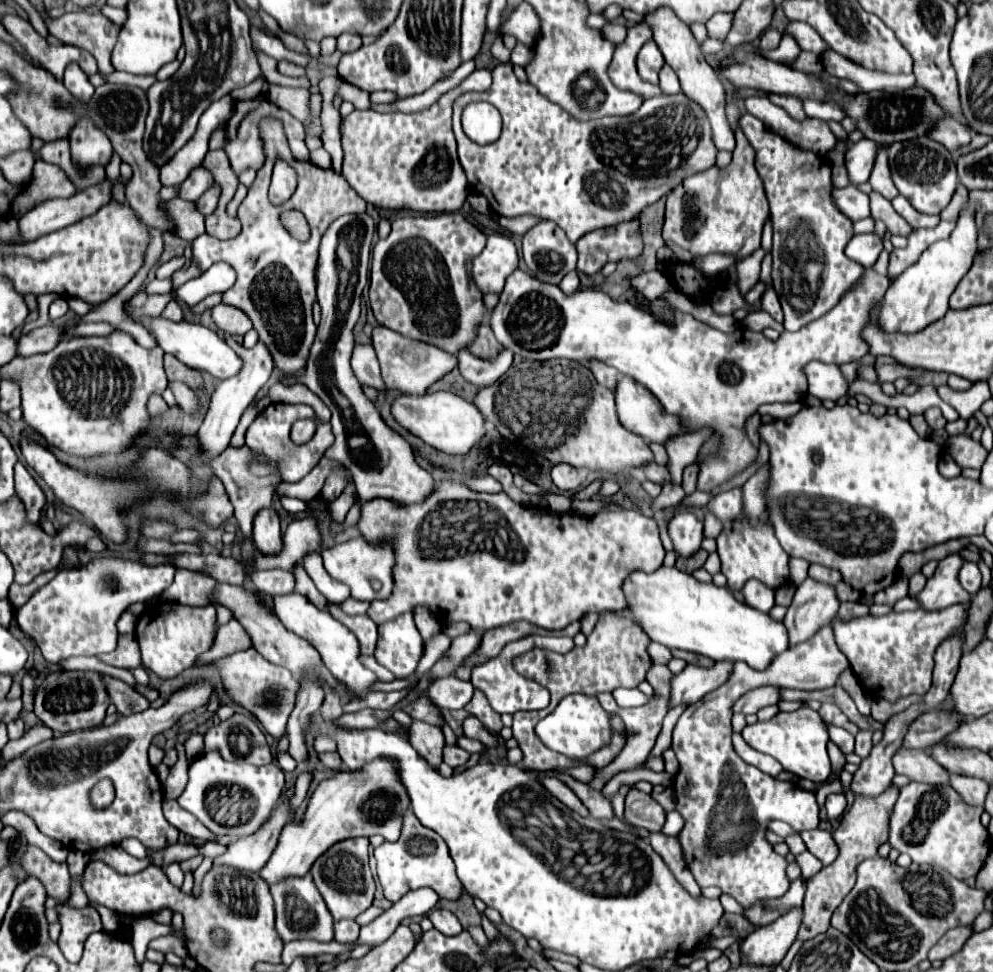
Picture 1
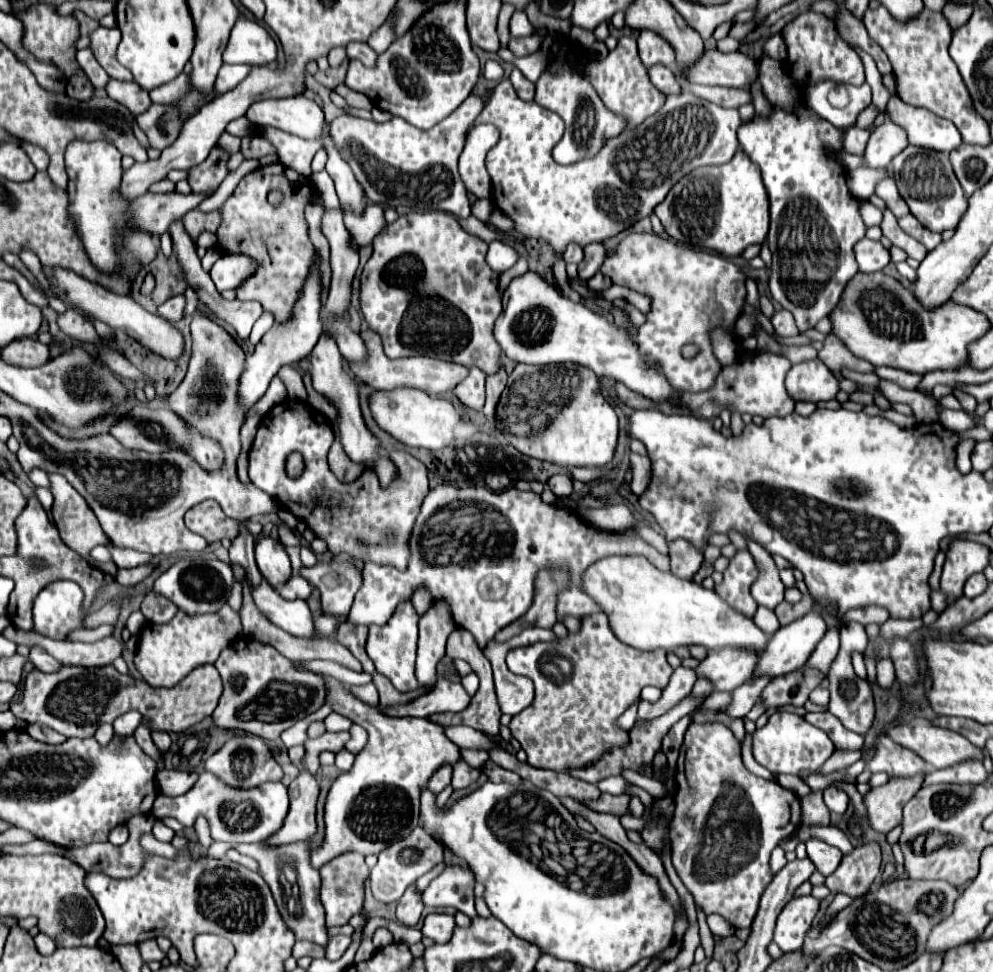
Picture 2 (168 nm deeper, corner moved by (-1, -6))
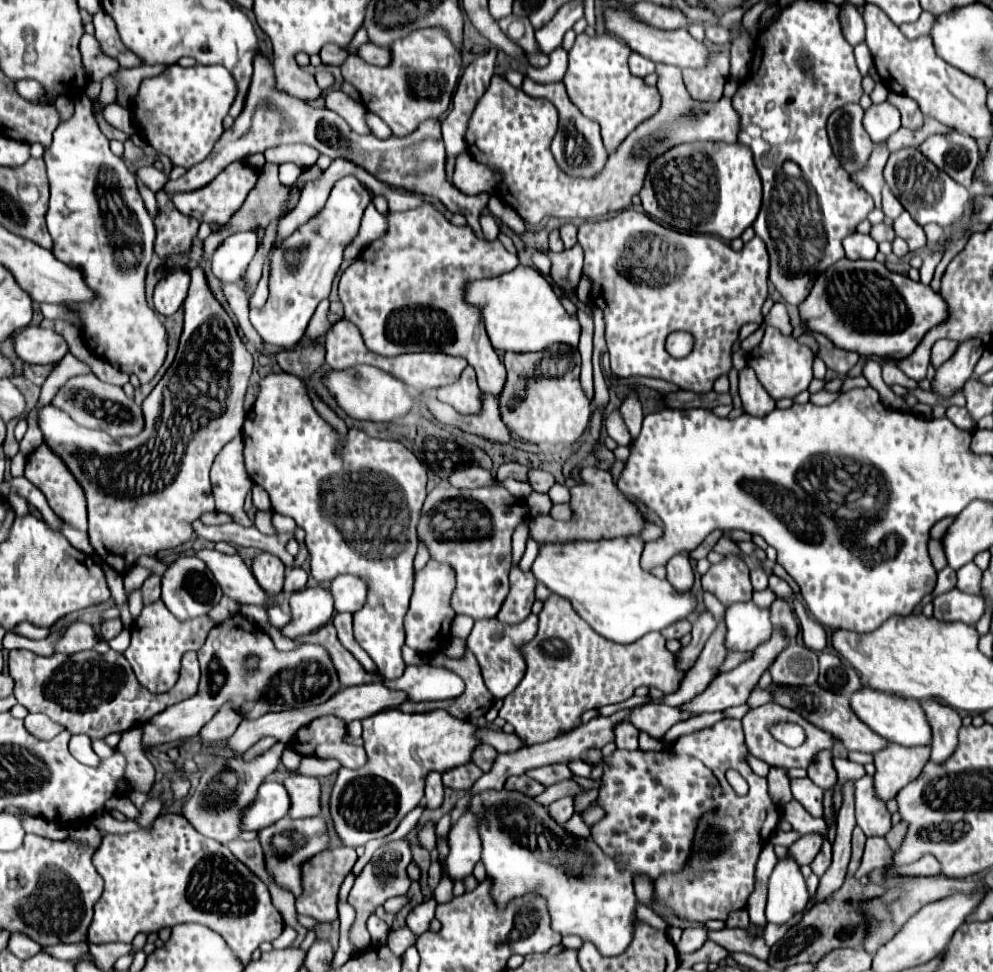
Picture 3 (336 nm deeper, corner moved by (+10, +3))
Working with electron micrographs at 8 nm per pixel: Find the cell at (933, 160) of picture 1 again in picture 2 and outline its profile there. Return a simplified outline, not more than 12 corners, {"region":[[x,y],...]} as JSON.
{"region":[[908,146],[892,160],[924,228],[954,230],[968,202],[948,154]]}

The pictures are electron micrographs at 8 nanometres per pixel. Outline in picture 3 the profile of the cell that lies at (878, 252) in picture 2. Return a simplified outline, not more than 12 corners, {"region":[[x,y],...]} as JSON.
{"region":[[851,233],[843,239],[849,259],[875,259],[871,235]]}

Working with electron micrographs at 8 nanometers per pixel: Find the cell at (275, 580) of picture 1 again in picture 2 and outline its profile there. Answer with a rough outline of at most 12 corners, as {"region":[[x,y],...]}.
{"region":[[292,576],[278,588],[278,594],[296,600],[308,600],[312,584]]}

